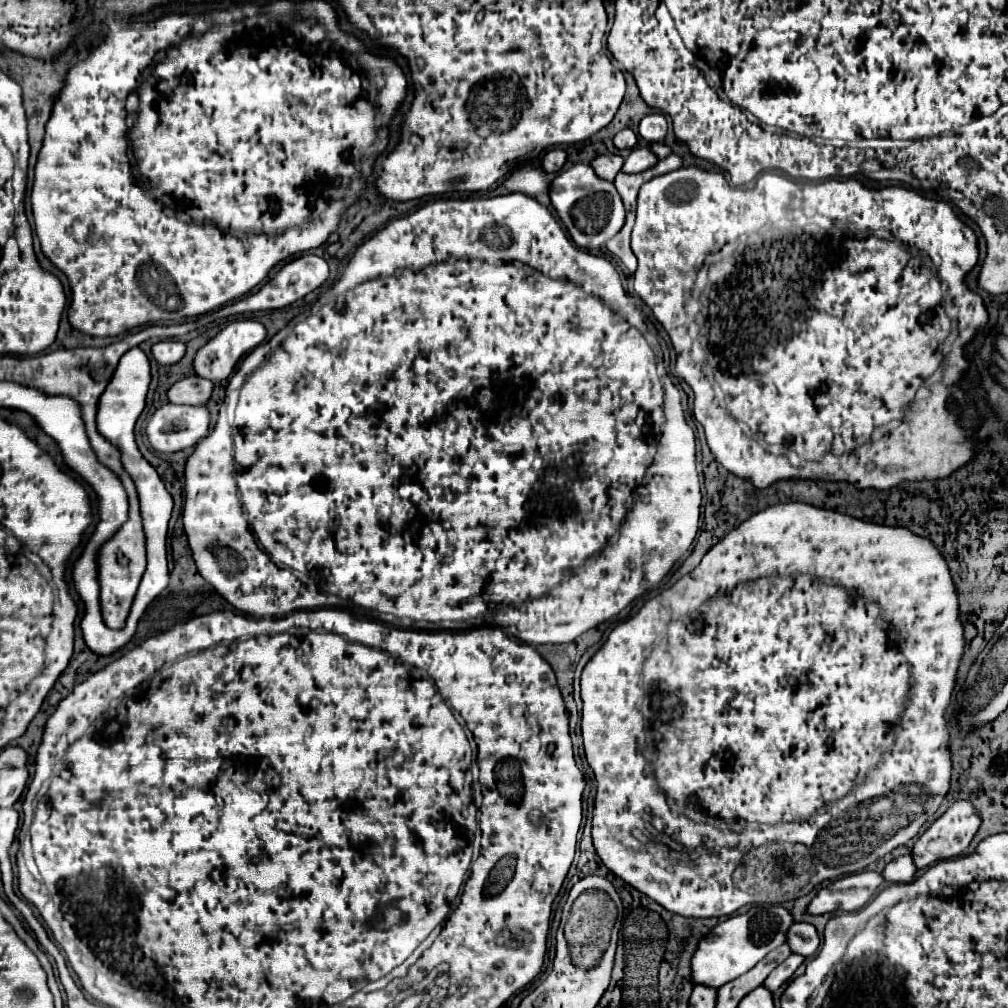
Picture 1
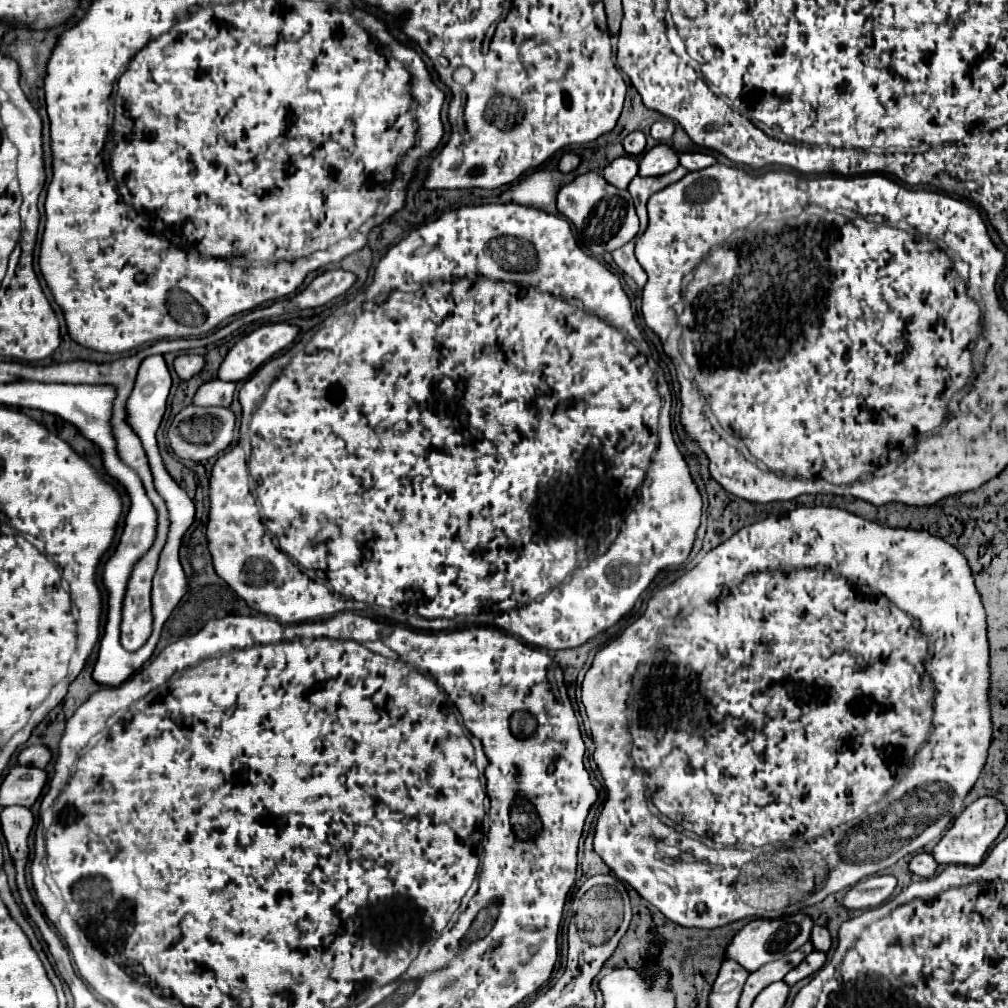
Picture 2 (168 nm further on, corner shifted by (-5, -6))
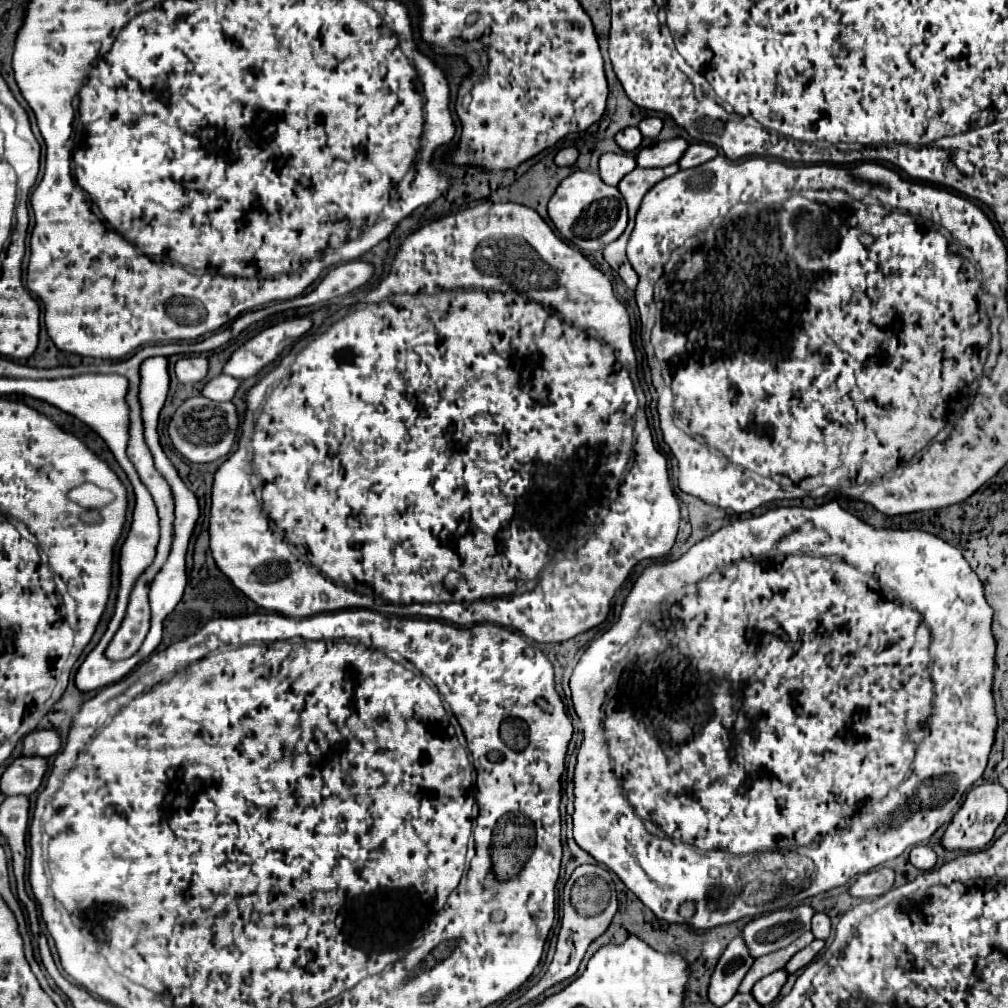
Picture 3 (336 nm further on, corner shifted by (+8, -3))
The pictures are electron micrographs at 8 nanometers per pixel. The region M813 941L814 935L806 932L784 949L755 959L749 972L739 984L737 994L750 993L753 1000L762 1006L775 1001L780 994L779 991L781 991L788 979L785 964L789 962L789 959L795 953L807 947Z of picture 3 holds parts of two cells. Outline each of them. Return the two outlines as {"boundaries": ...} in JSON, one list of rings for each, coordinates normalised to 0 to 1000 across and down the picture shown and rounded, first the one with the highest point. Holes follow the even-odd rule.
{"boundaries":[[[[800,925],[778,941],[768,943],[767,945],[749,951],[743,964],[739,967],[735,976],[733,976],[731,986],[744,985],[747,977],[749,977],[749,974],[753,973],[753,971],[759,970],[760,967],[768,965],[769,963],[777,962],[779,956],[783,954],[783,951],[785,951],[789,945],[801,939],[801,938],[805,937],[807,934],[808,928],[804,925]]],[[[779,960],[764,965],[763,967],[760,967],[759,970],[755,970],[753,973],[749,974],[744,987],[747,989],[747,992],[753,995],[753,997],[763,997],[770,992],[771,988],[773,988],[773,983],[775,983],[781,971],[782,966],[780,965]]]]}

